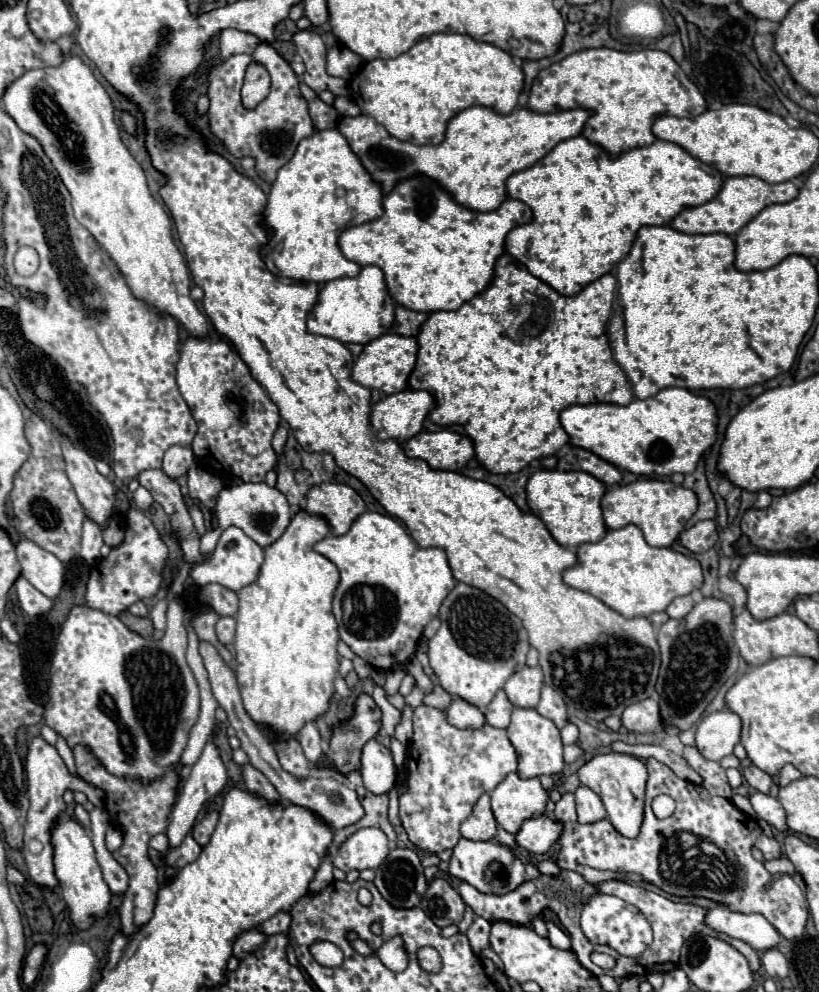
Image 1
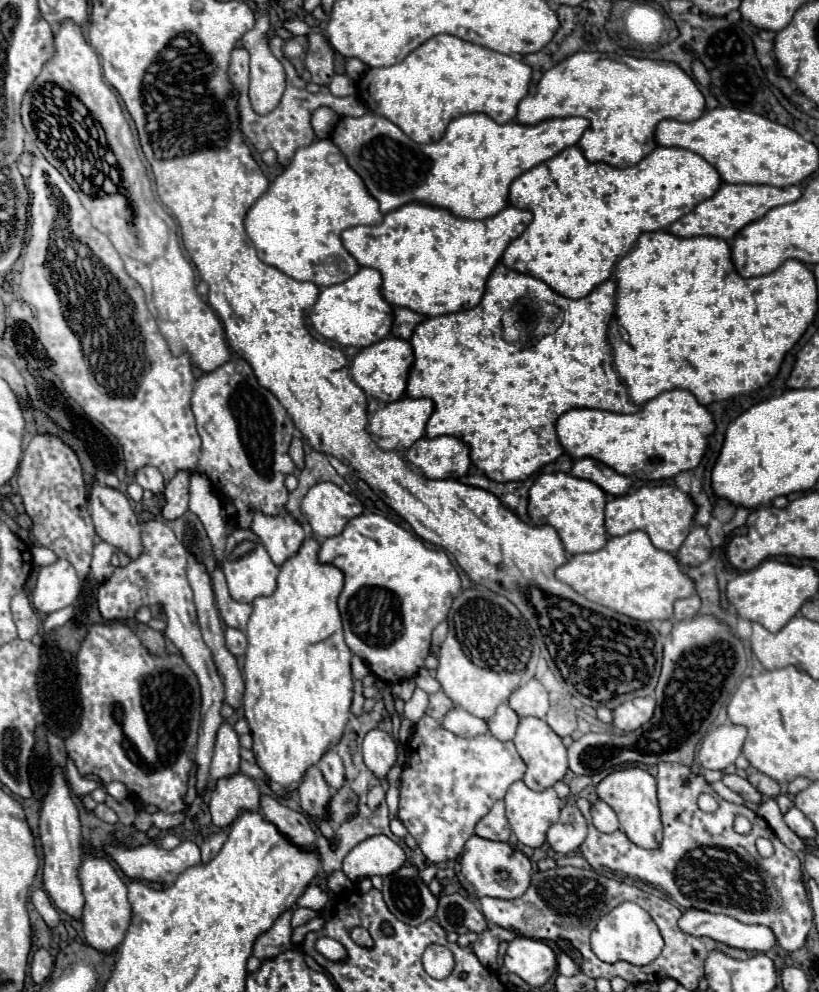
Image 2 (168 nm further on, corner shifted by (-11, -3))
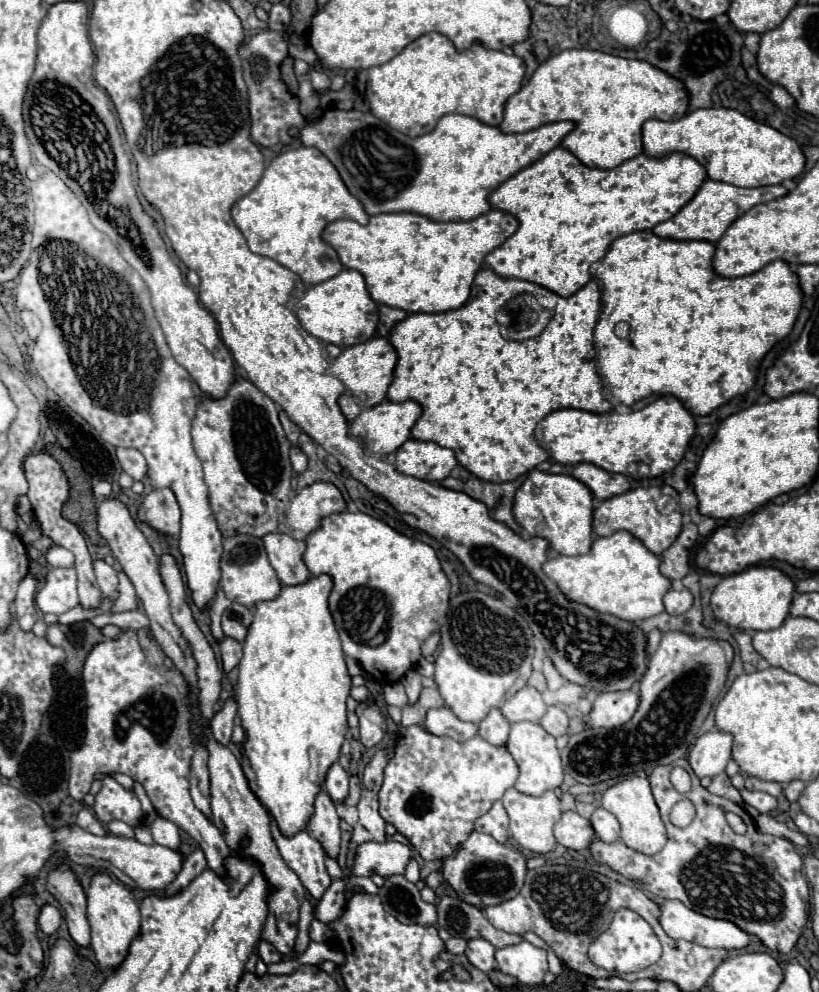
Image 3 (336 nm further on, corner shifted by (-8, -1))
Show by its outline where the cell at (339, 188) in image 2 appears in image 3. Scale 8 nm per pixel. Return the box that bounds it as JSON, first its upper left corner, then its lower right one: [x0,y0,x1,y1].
[232,145,368,285]

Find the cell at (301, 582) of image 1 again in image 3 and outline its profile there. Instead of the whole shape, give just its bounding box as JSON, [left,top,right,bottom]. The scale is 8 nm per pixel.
[236,577,350,837]

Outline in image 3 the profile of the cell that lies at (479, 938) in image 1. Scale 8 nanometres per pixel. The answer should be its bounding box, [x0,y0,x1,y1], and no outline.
[466,939,494,971]

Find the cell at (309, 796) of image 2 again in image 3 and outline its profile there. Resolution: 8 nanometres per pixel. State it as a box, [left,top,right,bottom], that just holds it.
[308,791,340,859]

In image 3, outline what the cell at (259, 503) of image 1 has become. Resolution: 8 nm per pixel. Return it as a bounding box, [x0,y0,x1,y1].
[262,533,310,585]

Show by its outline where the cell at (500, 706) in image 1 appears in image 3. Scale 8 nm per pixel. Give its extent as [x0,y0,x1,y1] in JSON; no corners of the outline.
[478,709,510,745]

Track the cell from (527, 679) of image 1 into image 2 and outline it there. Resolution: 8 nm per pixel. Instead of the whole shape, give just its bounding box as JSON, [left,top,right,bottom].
[509,679,549,719]

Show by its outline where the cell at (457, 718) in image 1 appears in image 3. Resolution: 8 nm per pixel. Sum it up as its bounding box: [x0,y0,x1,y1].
[424,707,478,741]

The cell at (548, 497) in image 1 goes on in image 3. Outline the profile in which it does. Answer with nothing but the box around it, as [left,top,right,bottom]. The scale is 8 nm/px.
[512,469,594,555]

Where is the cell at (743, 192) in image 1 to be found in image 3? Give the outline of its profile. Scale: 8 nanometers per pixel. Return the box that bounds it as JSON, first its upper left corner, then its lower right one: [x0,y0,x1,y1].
[652,179,788,243]

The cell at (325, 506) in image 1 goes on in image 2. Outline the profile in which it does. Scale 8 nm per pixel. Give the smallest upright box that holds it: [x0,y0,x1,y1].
[301,483,363,539]

